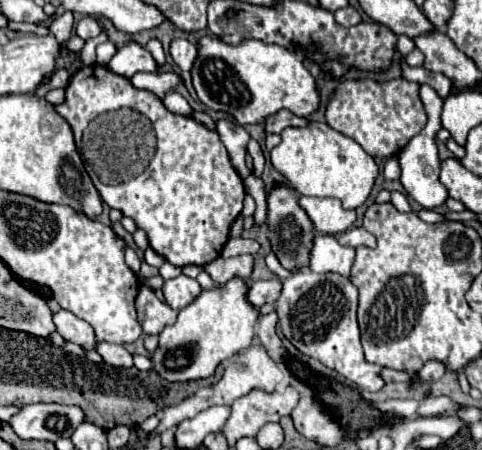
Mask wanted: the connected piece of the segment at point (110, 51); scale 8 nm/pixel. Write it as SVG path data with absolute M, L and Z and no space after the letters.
M109 41L97 45L97 63L99 63L99 65L107 65L115 53L117 53L117 49L115 49L115 45L109 43Z

